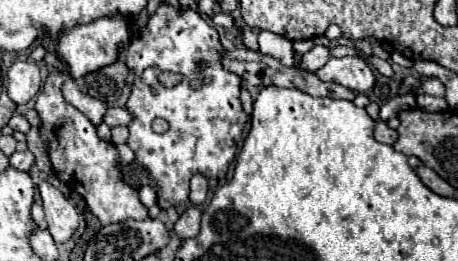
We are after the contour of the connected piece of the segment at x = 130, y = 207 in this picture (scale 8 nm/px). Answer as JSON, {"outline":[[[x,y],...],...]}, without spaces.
{"outline":[[[66,72],[50,74],[44,88],[40,90],[40,94],[36,98],[36,106],[34,106],[42,118],[40,132],[42,132],[42,138],[50,146],[50,162],[52,162],[56,176],[62,182],[66,182],[72,190],[76,190],[78,194],[84,196],[92,214],[98,216],[98,220],[104,226],[114,224],[114,222],[124,222],[128,218],[144,220],[148,216],[148,210],[140,202],[138,192],[122,180],[122,174],[118,168],[116,146],[100,140],[94,124],[62,98],[60,88],[66,78],[68,78]]]}

